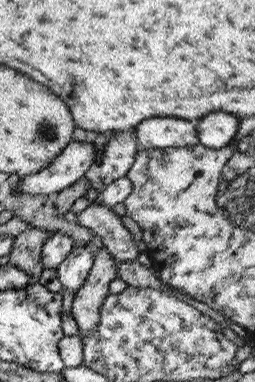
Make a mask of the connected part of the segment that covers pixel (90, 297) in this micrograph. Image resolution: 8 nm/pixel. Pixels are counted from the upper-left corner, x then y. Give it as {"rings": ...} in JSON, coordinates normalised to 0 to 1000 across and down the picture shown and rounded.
{"rings":[[[396,644],[365,668],[365,688],[329,738],[290,767],[275,817],[302,848],[302,877],[329,882],[376,859],[388,801],[427,772],[424,749],[455,725],[459,683]]]}

